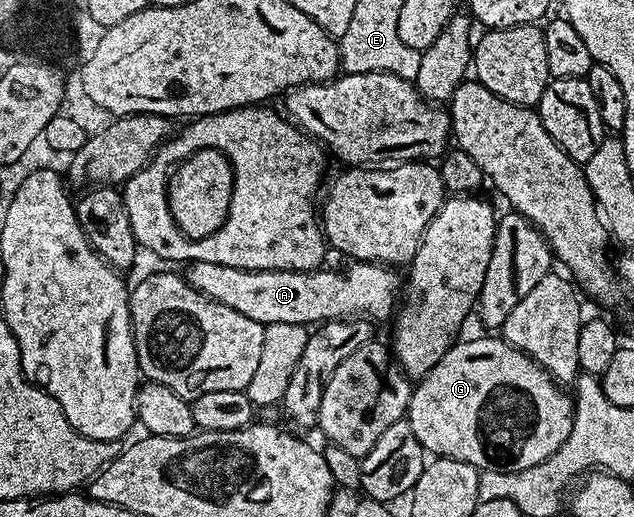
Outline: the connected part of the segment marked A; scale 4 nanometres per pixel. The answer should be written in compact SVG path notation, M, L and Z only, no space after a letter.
M194 260L183 270L185 283L191 288L211 300L227 304L227 308L235 308L235 312L255 320L263 327L299 324L306 328L332 322L334 318L360 316L370 320L392 319L398 305L397 293L403 290L402 279L400 282L397 274L396 269L388 266L358 261L341 270L244 270L231 268L231 264Z

